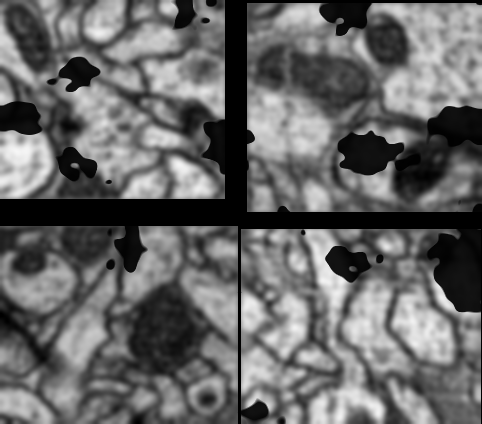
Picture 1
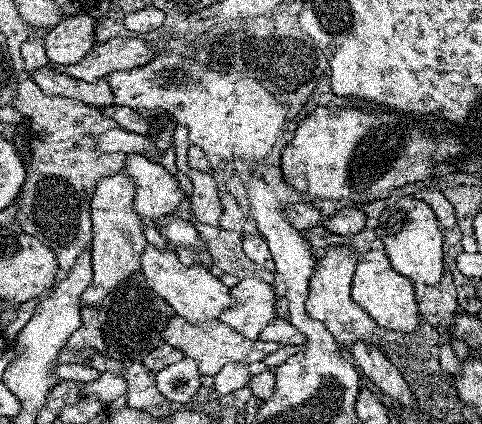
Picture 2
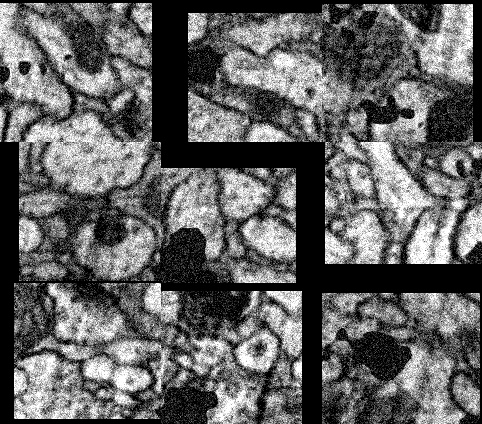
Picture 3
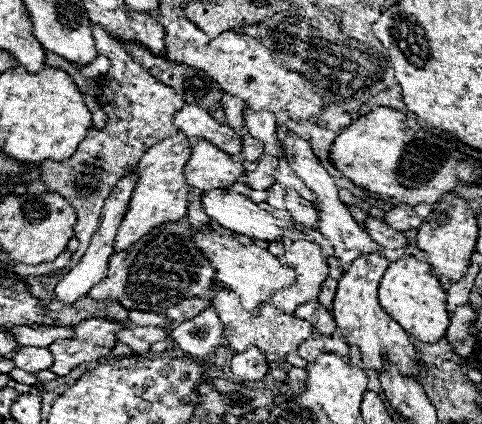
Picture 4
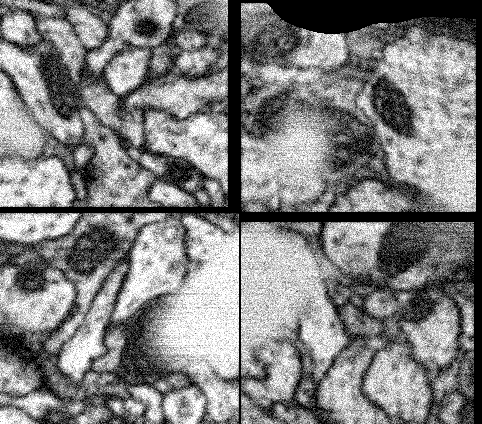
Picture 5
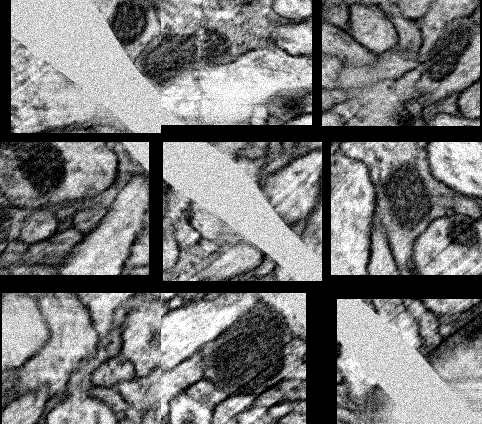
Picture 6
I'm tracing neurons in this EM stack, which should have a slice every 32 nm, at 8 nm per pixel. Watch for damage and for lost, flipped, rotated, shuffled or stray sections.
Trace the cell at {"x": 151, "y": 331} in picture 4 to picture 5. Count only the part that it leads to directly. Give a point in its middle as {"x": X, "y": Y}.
{"x": 134, "y": 408}

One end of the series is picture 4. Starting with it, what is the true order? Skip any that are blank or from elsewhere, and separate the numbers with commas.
4, 3, 5, 6, 1, 2

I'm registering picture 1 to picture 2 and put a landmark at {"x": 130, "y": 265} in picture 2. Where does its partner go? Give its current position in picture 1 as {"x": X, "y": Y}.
{"x": 163, "y": 280}

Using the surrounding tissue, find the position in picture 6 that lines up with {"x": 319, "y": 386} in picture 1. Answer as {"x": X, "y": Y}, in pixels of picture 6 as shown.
{"x": 108, "y": 399}

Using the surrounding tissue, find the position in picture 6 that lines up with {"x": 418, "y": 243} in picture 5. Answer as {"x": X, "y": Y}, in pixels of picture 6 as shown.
{"x": 33, "y": 160}

